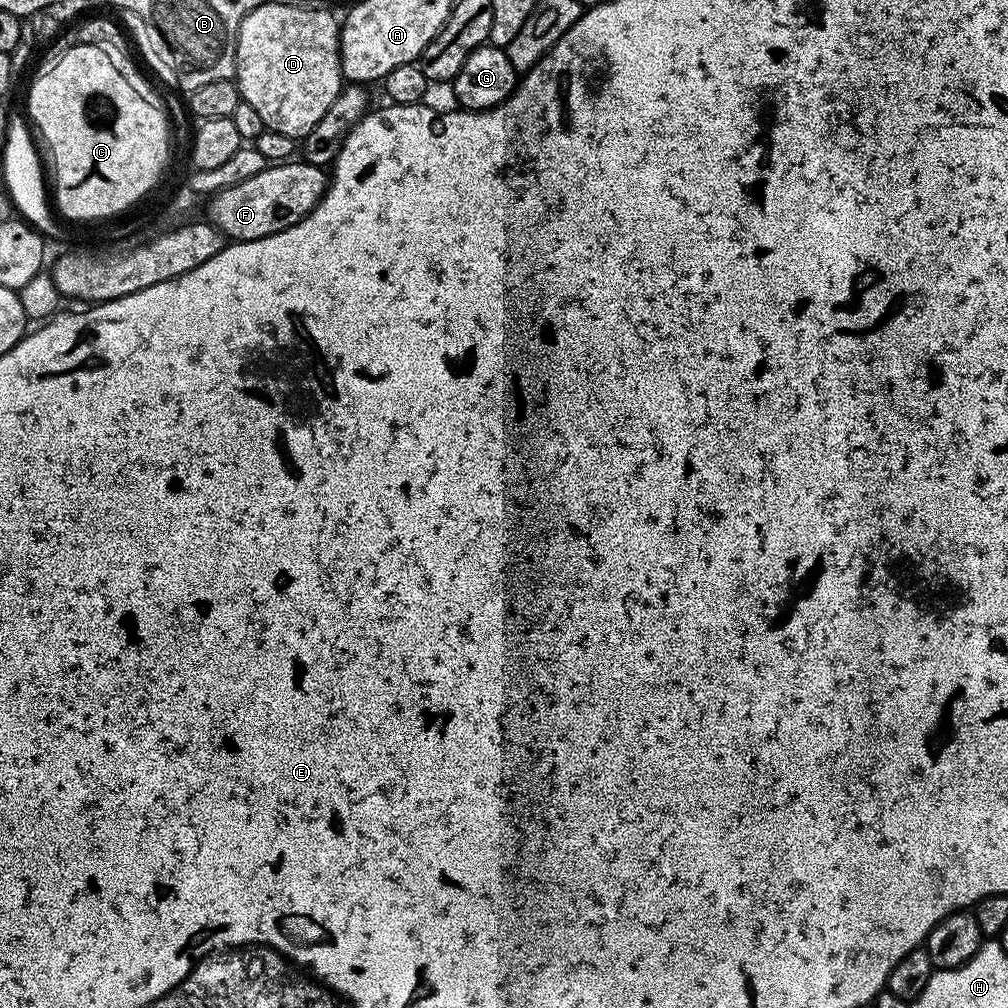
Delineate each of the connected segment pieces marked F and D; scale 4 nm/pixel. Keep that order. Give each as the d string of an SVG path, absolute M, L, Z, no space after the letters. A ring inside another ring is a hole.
M300 158L291 162L276 162L264 168L262 174L254 174L254 178L249 178L247 182L238 182L238 186L230 186L215 193L207 201L206 216L229 241L266 238L309 216L328 189L329 179L329 173L325 169L306 164Z
M257 3L256 7L250 9L242 26L238 30L236 39L236 75L234 77L237 86L240 88L241 101L250 106L262 117L262 122L267 130L284 134L295 138L302 138L330 110L334 98L338 98L342 87L342 73L340 70L340 25L339 19L335 20L324 8L299 8L296 4L264 4Z

